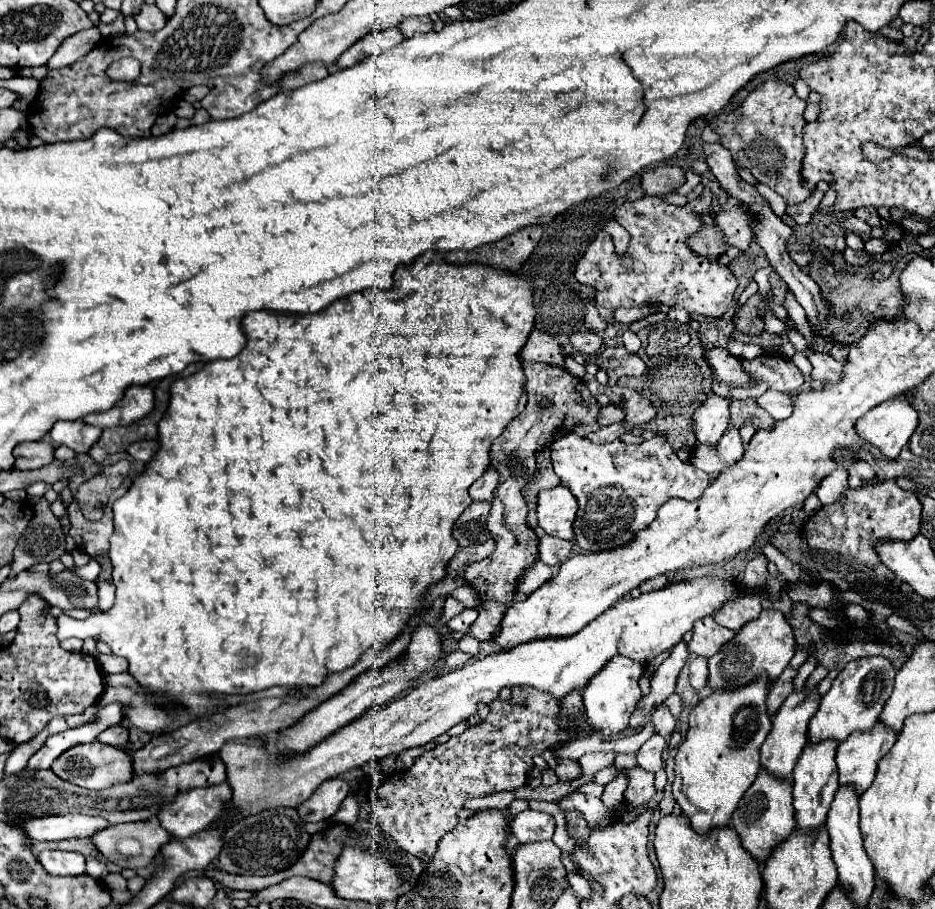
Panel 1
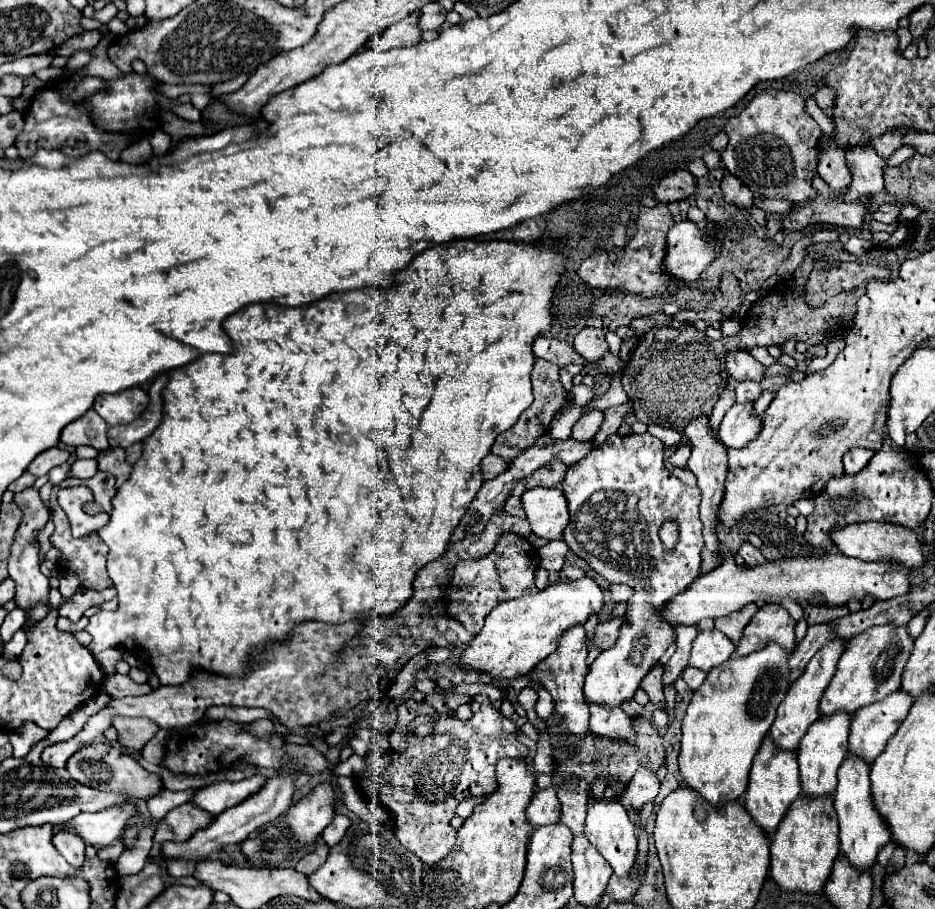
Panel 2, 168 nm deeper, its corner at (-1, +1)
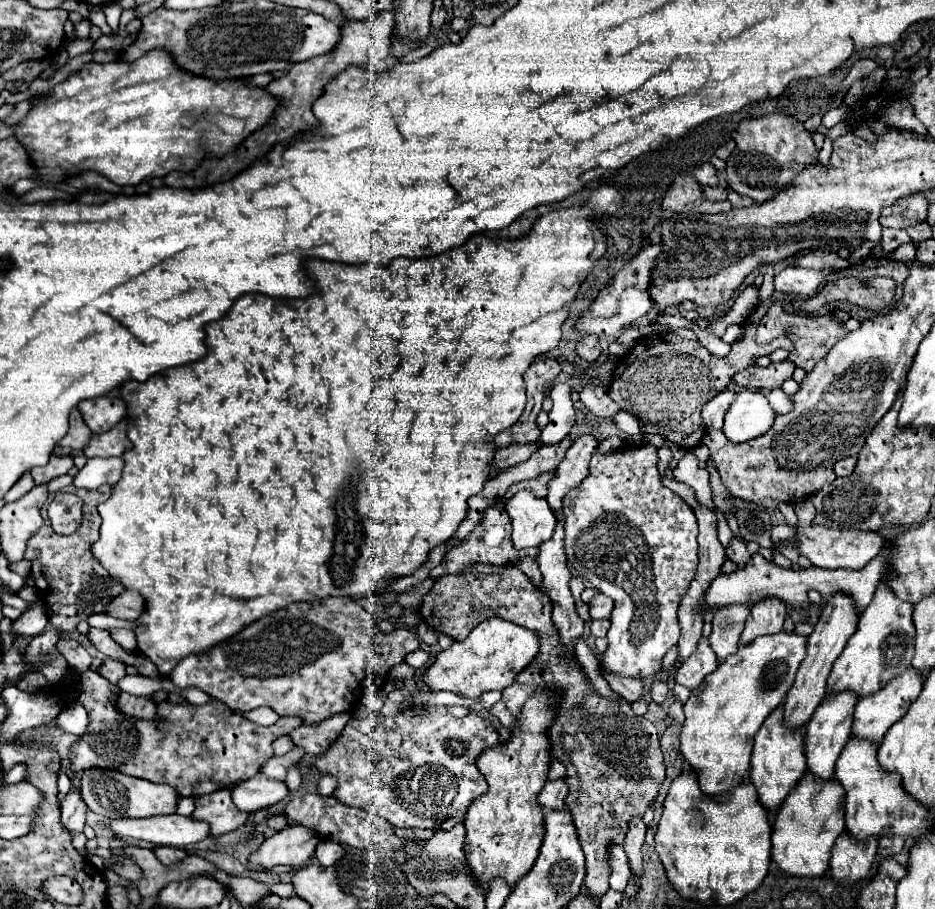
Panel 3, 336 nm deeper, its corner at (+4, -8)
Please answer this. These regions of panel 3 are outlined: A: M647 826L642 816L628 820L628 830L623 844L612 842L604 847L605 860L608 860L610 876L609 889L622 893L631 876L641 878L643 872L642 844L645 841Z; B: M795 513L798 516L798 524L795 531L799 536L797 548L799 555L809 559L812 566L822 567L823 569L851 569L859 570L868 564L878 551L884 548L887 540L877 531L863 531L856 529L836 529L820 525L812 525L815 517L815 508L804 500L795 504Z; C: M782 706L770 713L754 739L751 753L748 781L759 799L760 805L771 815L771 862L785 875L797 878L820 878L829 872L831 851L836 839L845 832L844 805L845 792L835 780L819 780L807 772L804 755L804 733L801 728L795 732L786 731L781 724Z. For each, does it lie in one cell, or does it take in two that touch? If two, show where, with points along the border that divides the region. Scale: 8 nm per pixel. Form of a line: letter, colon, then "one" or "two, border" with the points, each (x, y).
A: two, border (623, 844), (622, 846), (628, 858), (629, 869), (633, 875)
B: one
C: two, border (806, 771), (783, 799), (773, 815)

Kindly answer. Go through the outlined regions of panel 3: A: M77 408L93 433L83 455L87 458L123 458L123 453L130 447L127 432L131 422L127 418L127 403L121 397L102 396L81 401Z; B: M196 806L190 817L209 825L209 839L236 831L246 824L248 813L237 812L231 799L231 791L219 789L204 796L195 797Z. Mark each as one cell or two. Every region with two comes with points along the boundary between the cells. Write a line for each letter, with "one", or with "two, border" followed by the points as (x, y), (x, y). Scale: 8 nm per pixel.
A: two, border (127, 419), (122, 419), (105, 432), (93, 434)
B: one

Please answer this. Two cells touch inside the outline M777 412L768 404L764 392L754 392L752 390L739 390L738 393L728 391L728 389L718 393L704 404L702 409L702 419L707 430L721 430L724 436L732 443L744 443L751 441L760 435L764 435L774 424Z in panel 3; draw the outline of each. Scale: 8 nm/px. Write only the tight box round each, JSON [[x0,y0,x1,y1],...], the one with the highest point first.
[[702,389,736,430],[721,390,776,443]]

